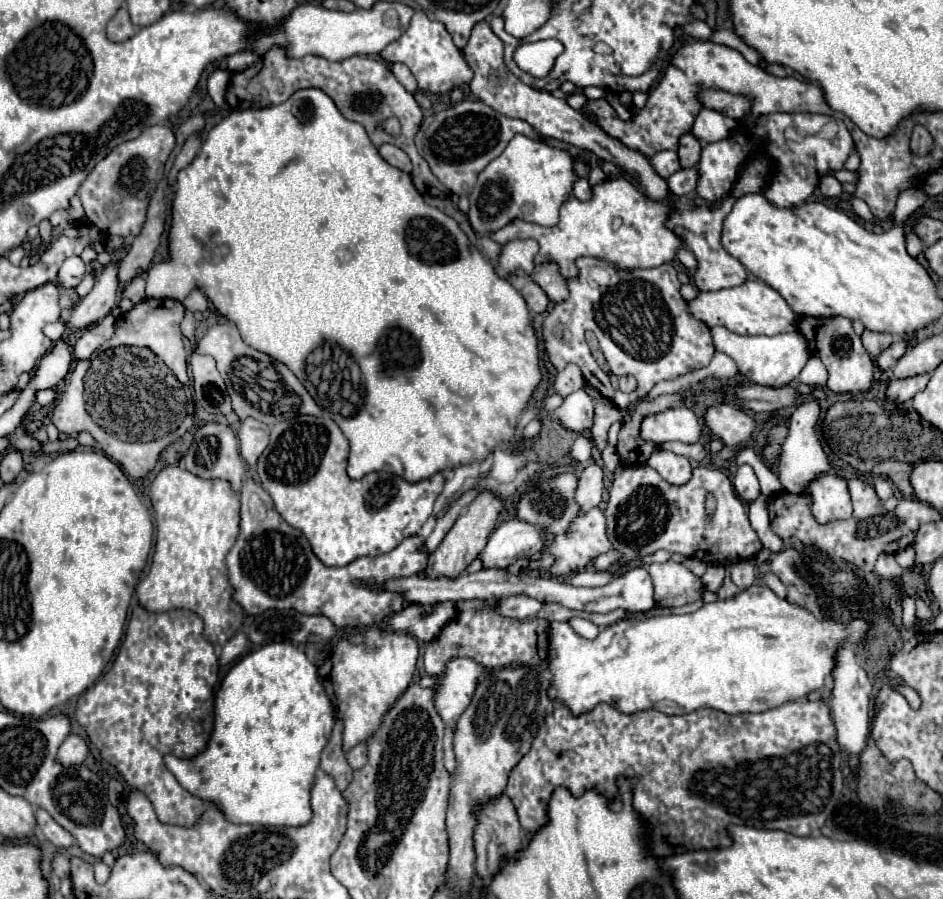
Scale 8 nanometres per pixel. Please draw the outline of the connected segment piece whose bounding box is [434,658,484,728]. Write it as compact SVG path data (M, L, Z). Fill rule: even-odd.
M456 658L448 662L444 676L438 678L440 684L436 688L436 698L434 698L436 708L446 726L454 728L458 716L468 708L478 678L482 674L484 668L470 658Z

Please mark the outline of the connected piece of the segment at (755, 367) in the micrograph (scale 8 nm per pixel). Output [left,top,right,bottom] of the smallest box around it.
[712,326,810,388]

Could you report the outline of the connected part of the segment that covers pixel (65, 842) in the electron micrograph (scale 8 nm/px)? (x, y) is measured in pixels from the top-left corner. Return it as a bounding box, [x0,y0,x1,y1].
[36,808,74,848]

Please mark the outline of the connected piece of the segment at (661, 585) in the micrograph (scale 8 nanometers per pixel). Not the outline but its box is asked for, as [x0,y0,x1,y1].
[648,562,702,608]

